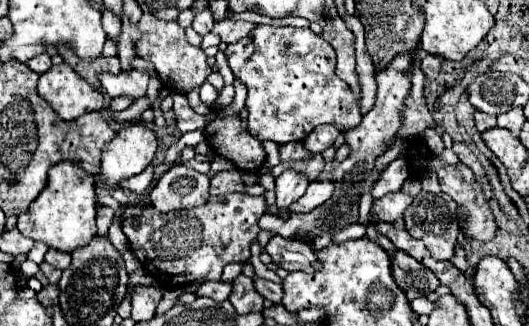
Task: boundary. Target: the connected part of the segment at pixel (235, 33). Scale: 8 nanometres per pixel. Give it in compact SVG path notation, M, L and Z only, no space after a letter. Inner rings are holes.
M223 20L223 22L217 22L211 32L217 34L223 42L231 44L231 42L237 42L239 38L247 36L253 26L255 26L255 24L243 22L243 20L239 20L239 22L235 22L235 20Z

